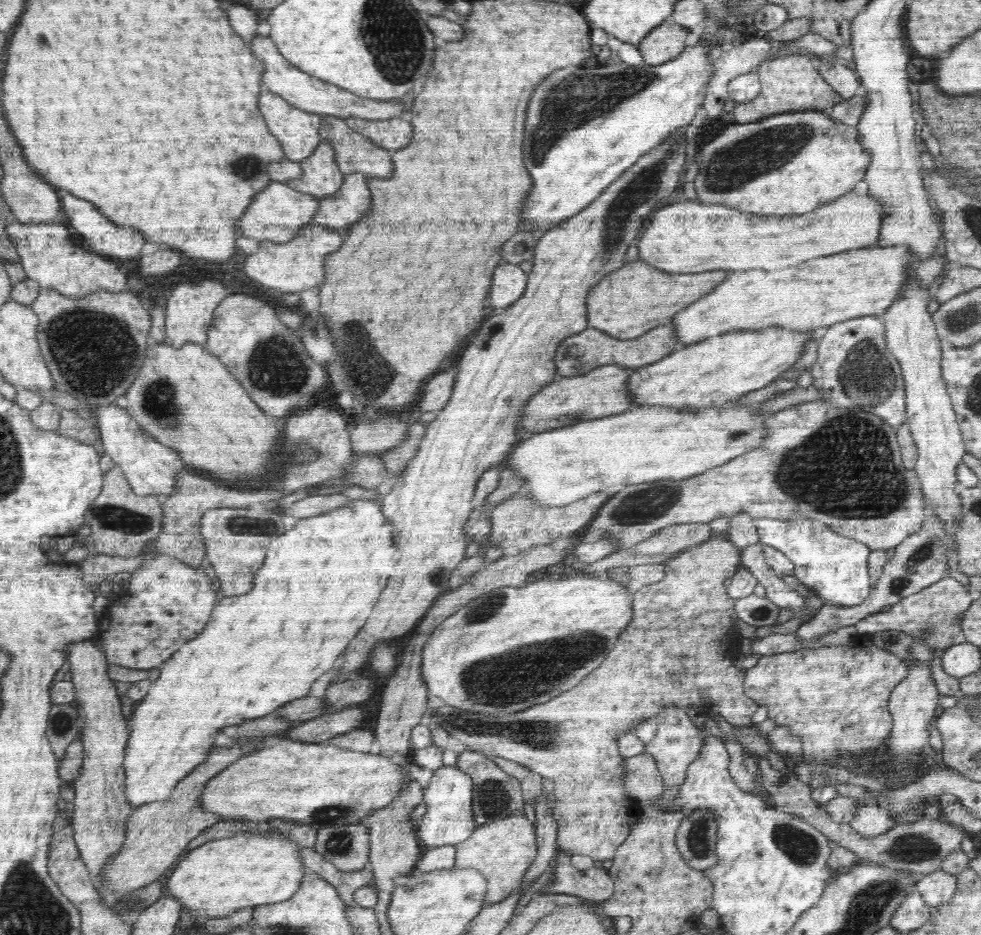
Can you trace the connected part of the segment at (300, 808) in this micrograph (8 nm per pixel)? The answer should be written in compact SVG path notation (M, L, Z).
M278 740L258 752L238 758L236 762L216 773L216 776L206 783L204 792L199 794L198 803L204 812L218 815L220 821L250 820L257 824L268 823L270 818L286 818L310 824L316 830L333 828L336 825L350 826L366 822L368 814L372 814L374 809L386 806L399 795L403 786L411 779L408 772L401 772L402 765L406 763L397 761L396 757L340 750L325 742Z

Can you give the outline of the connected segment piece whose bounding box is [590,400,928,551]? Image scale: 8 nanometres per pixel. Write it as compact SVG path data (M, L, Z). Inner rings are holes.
M816 400L768 415L763 428L767 433L755 449L719 467L682 480L664 479L620 489L600 506L590 526L602 528L603 538L613 540L618 551L632 548L672 524L706 524L716 518L730 519L740 512L754 519L776 518L785 522L805 517L826 524L834 532L862 542L871 550L894 548L922 528L928 515L922 484L915 469L903 465L897 431L878 416L858 407L836 408L824 400Z

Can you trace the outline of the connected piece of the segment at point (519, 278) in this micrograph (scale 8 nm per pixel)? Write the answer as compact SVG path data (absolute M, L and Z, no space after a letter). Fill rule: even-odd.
M500 264L494 270L492 284L485 298L485 304L492 311L501 311L516 302L525 291L527 285L526 272L518 265Z

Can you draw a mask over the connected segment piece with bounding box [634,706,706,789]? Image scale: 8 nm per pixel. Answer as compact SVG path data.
M676 706L662 708L656 716L638 724L634 728L634 734L644 743L644 753L654 757L657 769L664 781L664 789L684 784L688 766L698 758L706 742L705 735L698 731L698 727L690 721L687 712Z

